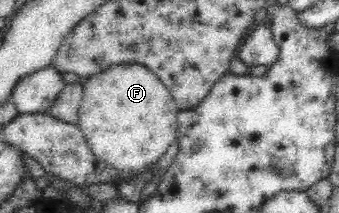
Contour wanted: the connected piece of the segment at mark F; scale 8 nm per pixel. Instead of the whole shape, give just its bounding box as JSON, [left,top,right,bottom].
[76,63,180,171]

